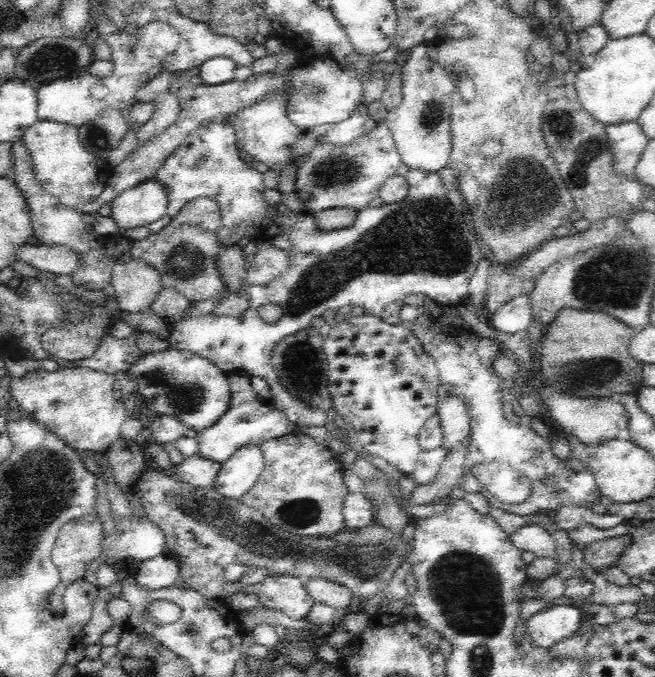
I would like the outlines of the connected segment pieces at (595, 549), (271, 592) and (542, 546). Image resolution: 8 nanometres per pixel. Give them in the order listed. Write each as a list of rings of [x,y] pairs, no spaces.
[[[624,535],[593,542],[583,548],[583,559],[597,571],[610,568],[622,556],[630,540],[630,535]]]
[[[270,574],[262,582],[244,585],[241,590],[253,592],[261,607],[280,610],[296,620],[304,619],[315,603],[304,587],[304,583],[294,575]]]
[[[528,524],[528,526],[516,528],[509,537],[518,550],[533,552],[538,558],[555,557],[556,543],[543,526]]]

